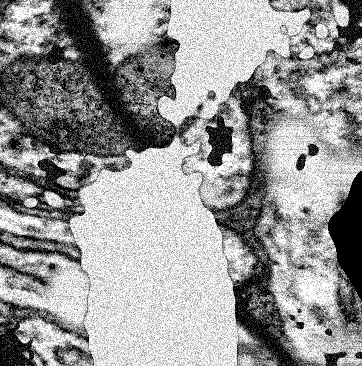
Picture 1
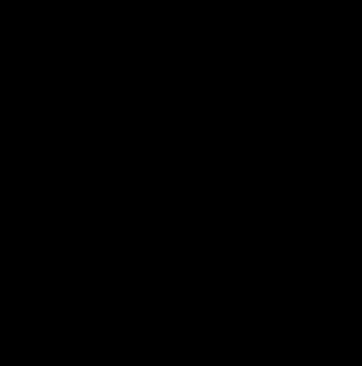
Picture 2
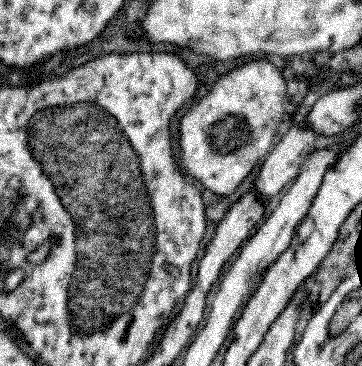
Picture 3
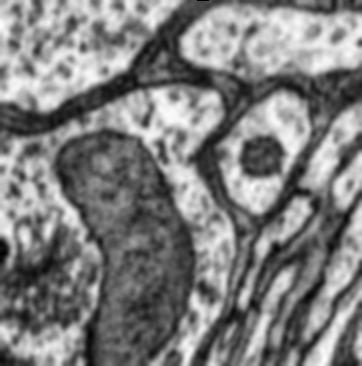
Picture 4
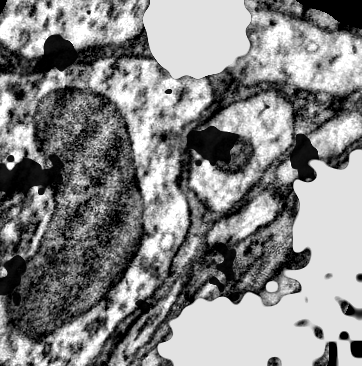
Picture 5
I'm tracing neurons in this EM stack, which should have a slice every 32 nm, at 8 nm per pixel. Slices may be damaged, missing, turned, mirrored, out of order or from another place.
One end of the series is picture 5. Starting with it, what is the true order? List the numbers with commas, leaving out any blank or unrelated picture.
5, 4, 1, 3

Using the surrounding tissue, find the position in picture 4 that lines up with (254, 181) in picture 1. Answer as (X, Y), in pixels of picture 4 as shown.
(199, 78)

